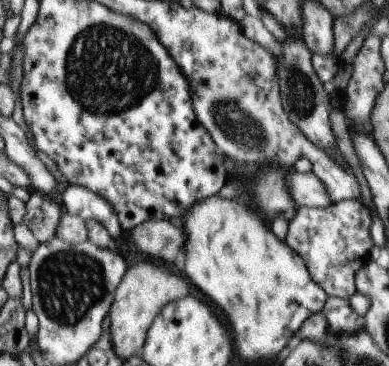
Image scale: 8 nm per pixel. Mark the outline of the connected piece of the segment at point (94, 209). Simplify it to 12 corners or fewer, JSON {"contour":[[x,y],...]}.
{"contour":[[68,185],[60,195],[66,212],[96,219],[112,238],[123,226],[113,204],[94,190]]}

